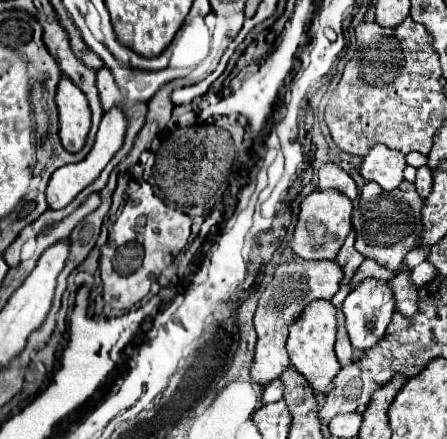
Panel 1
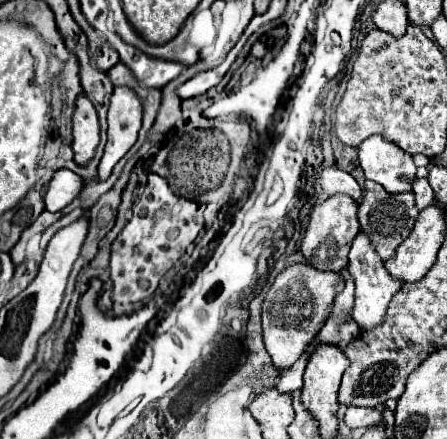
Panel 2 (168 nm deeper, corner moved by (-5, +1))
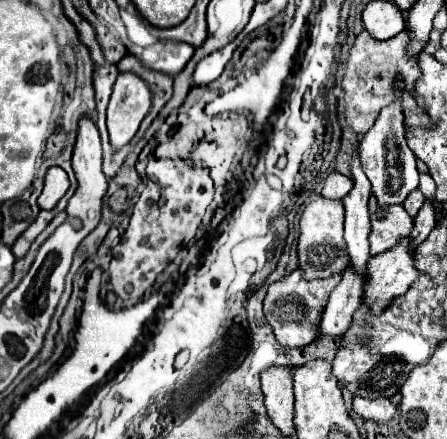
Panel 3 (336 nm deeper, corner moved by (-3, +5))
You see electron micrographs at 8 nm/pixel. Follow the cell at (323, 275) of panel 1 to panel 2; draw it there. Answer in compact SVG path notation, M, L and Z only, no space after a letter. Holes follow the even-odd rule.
M310 264L288 266L276 276L262 306L264 344L276 368L286 370L302 356L306 346L316 338L318 330L326 322L334 298L338 292L342 292L342 288L344 280L340 274L320 272Z

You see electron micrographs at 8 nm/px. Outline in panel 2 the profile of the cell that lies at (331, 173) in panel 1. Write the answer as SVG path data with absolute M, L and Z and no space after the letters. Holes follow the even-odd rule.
M324 168L322 170L322 176L320 176L320 184L322 184L322 190L328 194L328 196L334 196L334 194L346 194L354 200L358 200L362 196L362 190L358 186L358 182L344 170L338 170L338 168Z

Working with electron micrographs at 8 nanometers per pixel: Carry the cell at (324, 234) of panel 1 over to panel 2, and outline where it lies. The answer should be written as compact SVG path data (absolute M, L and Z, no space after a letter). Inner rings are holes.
M342 194L326 198L324 202L312 208L310 222L302 238L302 254L310 266L314 266L316 270L330 270L330 272L340 272L346 268L350 244L360 230L356 210L358 210L356 202L350 200L350 196L342 196Z

